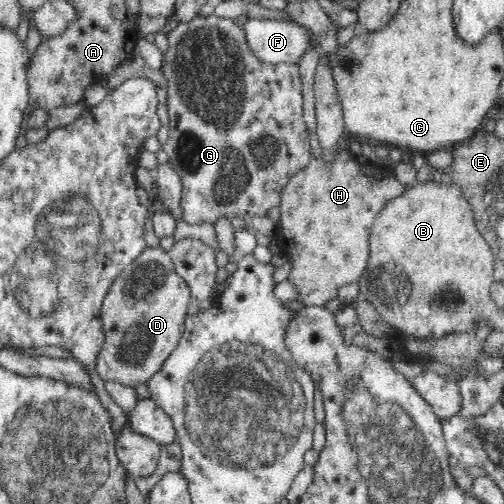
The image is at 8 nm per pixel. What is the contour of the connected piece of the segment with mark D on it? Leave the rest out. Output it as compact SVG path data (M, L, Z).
M159 245L144 248L114 279L104 297L102 321L106 342L95 361L98 376L103 381L130 387L147 385L178 347L185 319L192 310L191 290L175 271L169 253Z

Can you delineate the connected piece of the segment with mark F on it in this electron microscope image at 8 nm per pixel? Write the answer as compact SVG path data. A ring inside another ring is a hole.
M249 18L244 34L251 51L266 64L297 65L315 33L295 20Z

